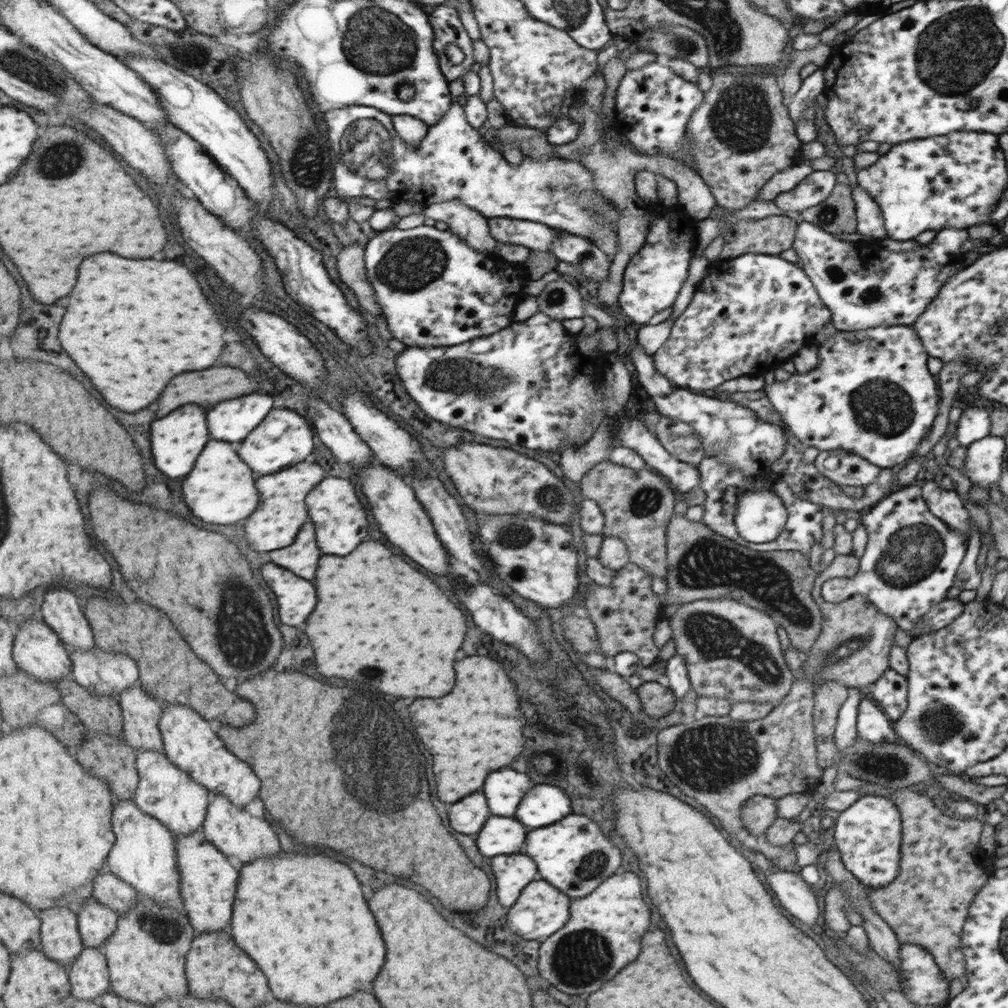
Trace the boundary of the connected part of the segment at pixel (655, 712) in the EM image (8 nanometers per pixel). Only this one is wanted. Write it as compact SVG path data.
M657 681L644 682L636 691L642 701L642 711L648 715L649 720L668 715L679 700L670 687L662 686Z

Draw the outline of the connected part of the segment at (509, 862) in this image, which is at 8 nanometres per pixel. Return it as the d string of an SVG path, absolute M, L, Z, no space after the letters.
M524 852L495 856L491 860L494 860L493 879L496 879L494 894L506 907L513 906L526 884L541 878L537 864Z

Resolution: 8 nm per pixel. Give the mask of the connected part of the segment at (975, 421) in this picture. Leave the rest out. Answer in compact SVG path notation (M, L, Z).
M968 406L963 410L958 422L956 440L963 447L990 434L991 409L986 407Z

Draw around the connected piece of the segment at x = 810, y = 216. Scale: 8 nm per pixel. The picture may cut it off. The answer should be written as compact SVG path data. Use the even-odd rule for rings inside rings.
M838 184L828 199L822 204L806 208L800 212L803 217L800 222L810 222L825 229L826 232L835 234L854 234L857 220L855 202L849 186Z

